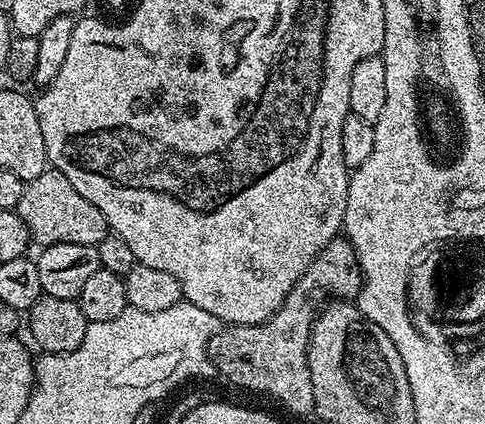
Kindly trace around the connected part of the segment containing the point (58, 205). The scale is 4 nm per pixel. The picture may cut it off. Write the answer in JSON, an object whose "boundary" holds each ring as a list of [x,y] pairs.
{"boundary":[[[48,168],[36,180],[26,183],[24,196],[20,196],[17,214],[28,228],[31,239],[45,248],[52,244],[88,244],[98,247],[105,240],[108,227],[104,216],[100,216],[100,208],[96,204],[88,204],[76,188],[58,170]]]}

